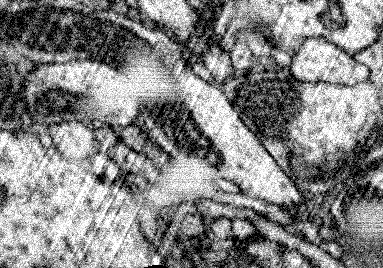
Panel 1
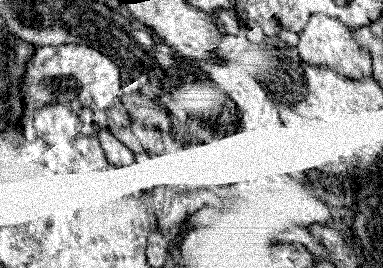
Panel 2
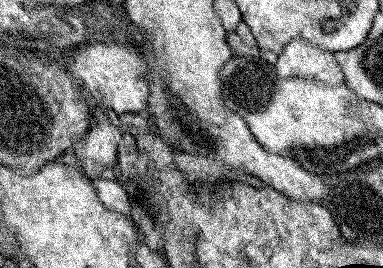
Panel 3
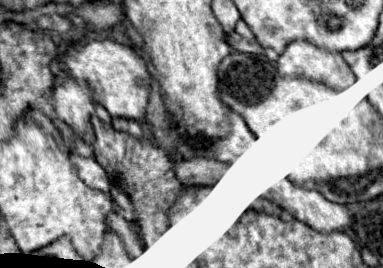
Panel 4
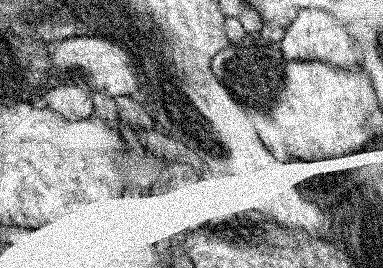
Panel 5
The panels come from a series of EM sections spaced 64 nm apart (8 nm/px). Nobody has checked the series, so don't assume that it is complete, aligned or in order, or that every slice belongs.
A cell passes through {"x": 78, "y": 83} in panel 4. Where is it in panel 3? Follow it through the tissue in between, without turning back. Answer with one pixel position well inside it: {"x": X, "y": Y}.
{"x": 101, "y": 148}

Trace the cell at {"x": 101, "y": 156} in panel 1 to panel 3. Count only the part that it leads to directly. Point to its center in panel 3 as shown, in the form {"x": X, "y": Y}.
{"x": 112, "y": 194}

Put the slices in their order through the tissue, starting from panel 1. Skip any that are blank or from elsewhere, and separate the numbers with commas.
1, 2, 5, 3, 4

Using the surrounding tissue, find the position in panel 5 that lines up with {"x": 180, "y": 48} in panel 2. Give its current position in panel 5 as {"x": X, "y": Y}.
{"x": 181, "y": 32}

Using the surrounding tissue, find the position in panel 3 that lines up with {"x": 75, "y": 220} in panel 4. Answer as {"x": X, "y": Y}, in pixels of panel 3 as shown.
{"x": 97, "y": 251}

